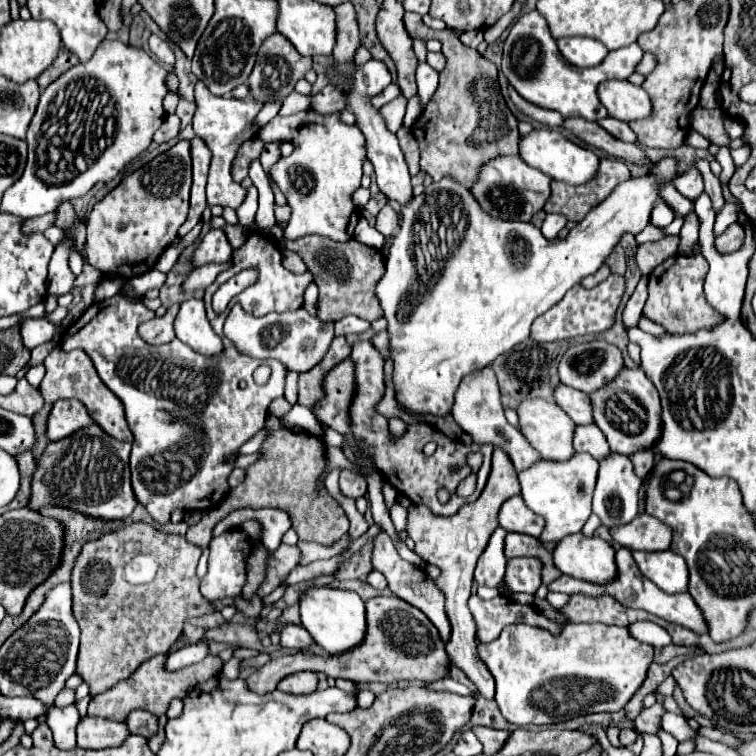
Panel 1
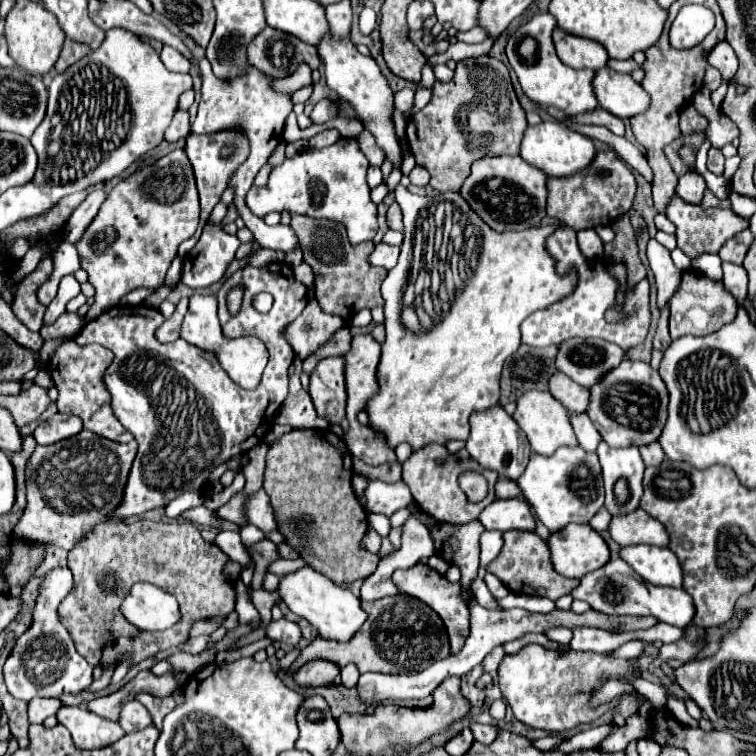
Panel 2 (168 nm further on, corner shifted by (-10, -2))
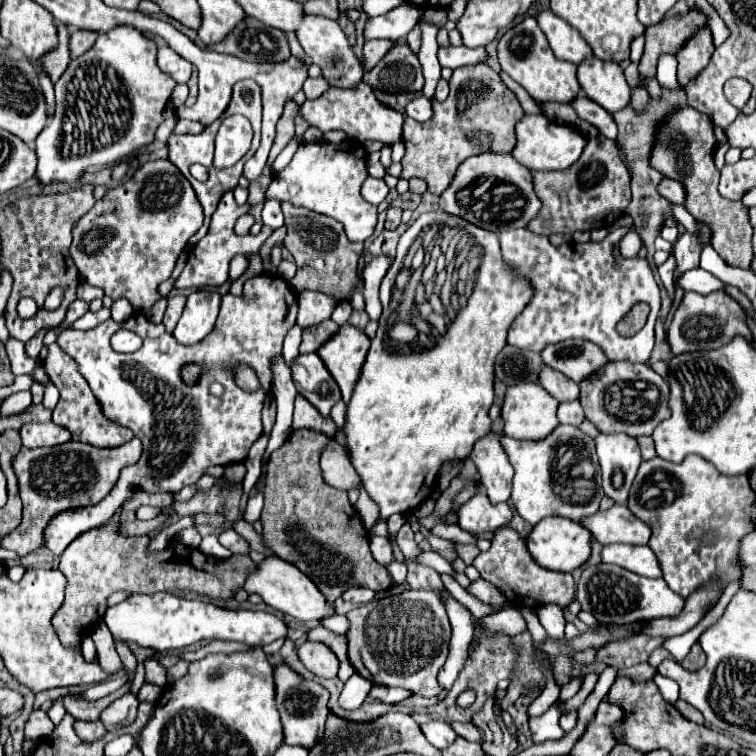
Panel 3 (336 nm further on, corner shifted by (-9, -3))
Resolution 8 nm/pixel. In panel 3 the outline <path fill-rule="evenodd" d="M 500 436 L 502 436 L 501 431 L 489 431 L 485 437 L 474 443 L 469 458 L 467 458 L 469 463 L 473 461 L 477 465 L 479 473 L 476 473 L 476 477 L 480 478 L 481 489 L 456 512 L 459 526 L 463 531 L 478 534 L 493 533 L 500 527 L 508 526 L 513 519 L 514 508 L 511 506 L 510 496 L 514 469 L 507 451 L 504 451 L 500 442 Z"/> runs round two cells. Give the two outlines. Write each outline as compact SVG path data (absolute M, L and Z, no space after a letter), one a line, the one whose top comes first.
M489 431L485 437L474 443L472 451L467 458L467 461L477 465L476 477L480 478L480 486L485 490L489 501L492 504L501 502L510 503L510 496L512 492L512 480L514 476L514 469L508 458L507 451L504 451L503 445L500 442L501 431Z
M480 489L471 500L464 503L459 511L458 523L463 531L469 533L493 533L500 527L508 526L513 519L514 508L511 503L492 504L485 490Z

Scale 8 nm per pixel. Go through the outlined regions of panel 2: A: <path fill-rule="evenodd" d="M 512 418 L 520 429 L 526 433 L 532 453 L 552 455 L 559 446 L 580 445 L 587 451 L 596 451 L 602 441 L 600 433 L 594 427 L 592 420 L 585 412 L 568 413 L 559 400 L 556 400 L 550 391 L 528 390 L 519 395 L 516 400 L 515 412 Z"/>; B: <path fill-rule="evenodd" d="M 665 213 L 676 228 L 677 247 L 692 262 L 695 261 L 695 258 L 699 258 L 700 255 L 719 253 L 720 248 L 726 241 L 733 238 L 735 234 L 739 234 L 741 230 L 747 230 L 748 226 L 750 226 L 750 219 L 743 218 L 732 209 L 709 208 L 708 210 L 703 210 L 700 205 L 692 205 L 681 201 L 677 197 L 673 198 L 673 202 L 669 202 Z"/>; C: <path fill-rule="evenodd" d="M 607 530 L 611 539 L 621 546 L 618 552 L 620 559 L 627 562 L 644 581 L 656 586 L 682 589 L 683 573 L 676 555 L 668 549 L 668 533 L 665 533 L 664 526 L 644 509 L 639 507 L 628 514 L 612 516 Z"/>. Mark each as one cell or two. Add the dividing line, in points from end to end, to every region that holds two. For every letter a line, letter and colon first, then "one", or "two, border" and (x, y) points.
A: two, border (569, 413), (569, 424), (579, 444)
B: one
C: two, border (621, 547), (638, 543), (667, 547)

